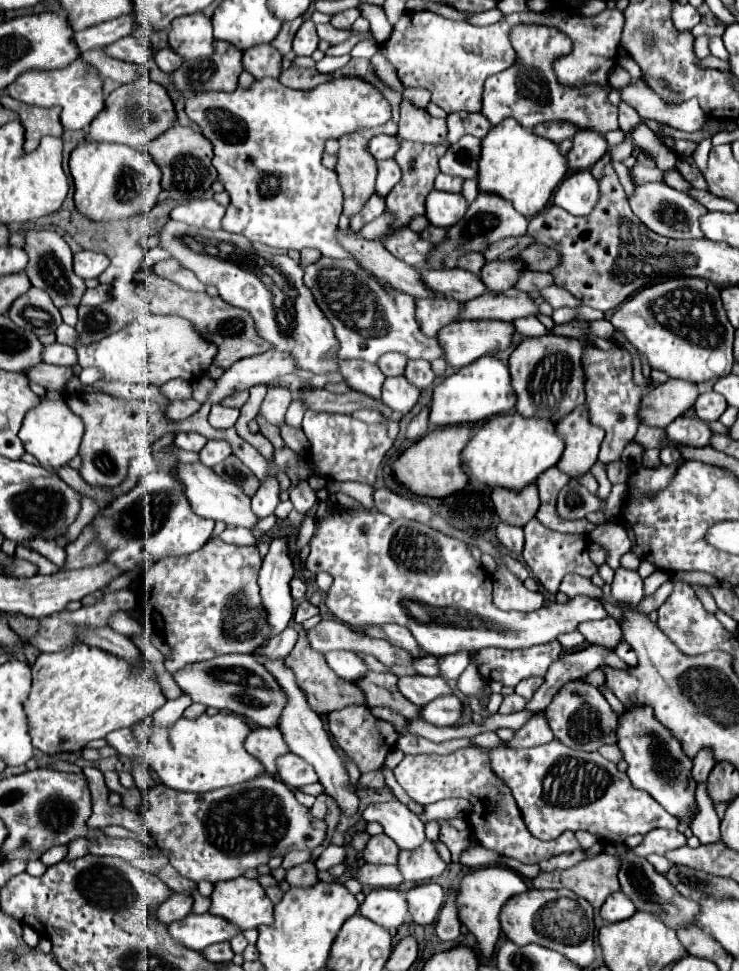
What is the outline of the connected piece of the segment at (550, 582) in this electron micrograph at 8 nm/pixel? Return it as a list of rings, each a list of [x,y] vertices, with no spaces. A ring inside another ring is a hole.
[[[533,518],[525,528],[525,548],[523,548],[523,560],[531,568],[533,576],[541,582],[543,588],[549,592],[557,592],[559,582],[565,574],[579,574],[585,578],[591,578],[597,572],[597,566],[591,562],[587,554],[587,540],[579,534],[561,534],[555,530],[545,528],[537,518]]]

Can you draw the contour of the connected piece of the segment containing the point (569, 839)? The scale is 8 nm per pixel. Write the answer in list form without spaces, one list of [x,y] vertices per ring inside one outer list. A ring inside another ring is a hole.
[[[461,748],[447,756],[441,754],[405,756],[393,772],[401,788],[421,806],[439,802],[443,798],[467,798],[471,802],[467,822],[473,830],[475,840],[483,848],[493,850],[501,856],[515,858],[523,864],[537,864],[551,856],[581,848],[573,832],[563,832],[553,842],[541,842],[529,834],[527,826],[523,824],[521,812],[513,802],[513,794],[509,786],[493,772],[491,758],[483,748]]]

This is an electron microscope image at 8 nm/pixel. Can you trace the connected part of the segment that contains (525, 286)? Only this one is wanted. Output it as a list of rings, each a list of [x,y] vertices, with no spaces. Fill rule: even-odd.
[[[523,270],[523,274],[517,278],[515,282],[515,288],[521,290],[521,292],[529,292],[529,294],[535,294],[539,292],[541,288],[553,284],[553,278],[551,274],[547,272],[531,272],[531,270]]]

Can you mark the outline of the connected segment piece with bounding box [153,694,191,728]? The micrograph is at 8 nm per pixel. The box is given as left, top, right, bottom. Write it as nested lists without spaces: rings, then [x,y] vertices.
[[[181,694],[177,700],[167,700],[165,706],[161,706],[161,708],[153,714],[155,726],[161,726],[161,728],[173,726],[173,724],[181,718],[183,710],[185,710],[189,704],[191,704],[191,700],[189,700],[185,694]]]

